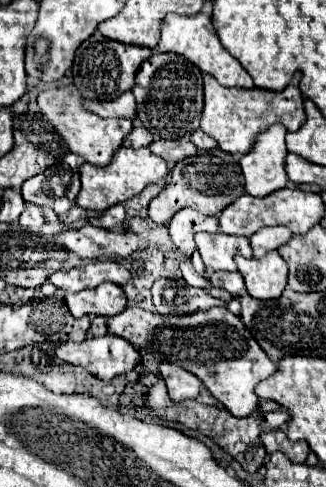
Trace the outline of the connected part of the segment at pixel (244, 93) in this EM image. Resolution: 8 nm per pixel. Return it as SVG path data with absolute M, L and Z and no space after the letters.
M204 75L204 113L202 113L202 131L214 137L222 151L226 153L248 153L258 135L274 123L284 123L288 131L298 131L304 123L304 97L300 89L290 83L284 91L266 91L266 89L228 89L216 83L212 75Z

